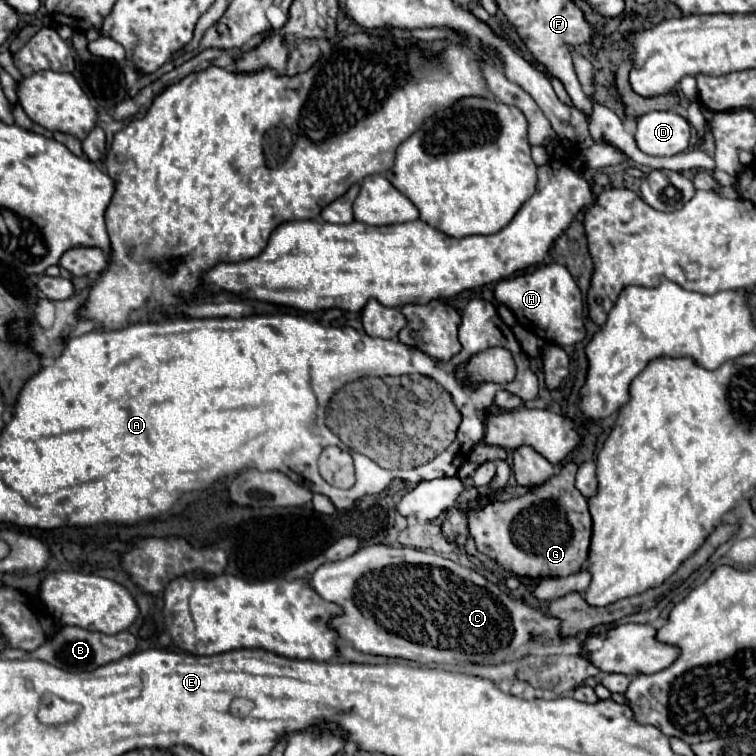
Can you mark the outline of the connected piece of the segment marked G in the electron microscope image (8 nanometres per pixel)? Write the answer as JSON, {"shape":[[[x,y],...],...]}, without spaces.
{"shape":[[[566,462],[560,474],[530,494],[508,502],[492,502],[478,512],[470,512],[468,528],[476,548],[518,576],[546,578],[578,572],[588,560],[592,518],[588,500],[574,486],[576,470],[578,466],[574,462]]]}

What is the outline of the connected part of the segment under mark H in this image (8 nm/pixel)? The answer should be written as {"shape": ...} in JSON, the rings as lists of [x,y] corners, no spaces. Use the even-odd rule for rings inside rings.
{"shape":[[[548,264],[534,270],[532,274],[520,274],[496,284],[494,296],[498,302],[506,304],[518,322],[542,340],[558,346],[570,346],[584,338],[586,330],[582,324],[582,294],[574,278],[562,264]]]}

